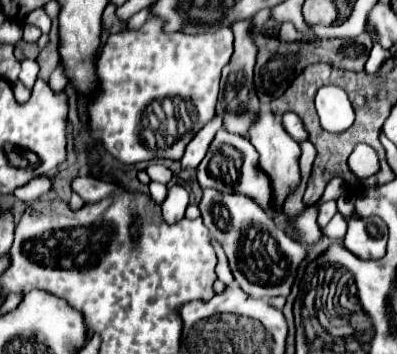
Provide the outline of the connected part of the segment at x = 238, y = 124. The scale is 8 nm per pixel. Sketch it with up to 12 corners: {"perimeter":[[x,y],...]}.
{"perimeter":[[251,20],[231,24],[235,52],[223,68],[217,114],[247,136],[259,100]]}

